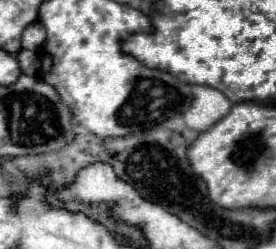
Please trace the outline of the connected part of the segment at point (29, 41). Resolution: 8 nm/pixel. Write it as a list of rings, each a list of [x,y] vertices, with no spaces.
[[[39,21],[31,23],[25,29],[25,33],[23,33],[23,47],[31,49],[31,51],[37,51],[43,45],[43,41],[45,41],[45,29],[43,29],[43,25]]]

